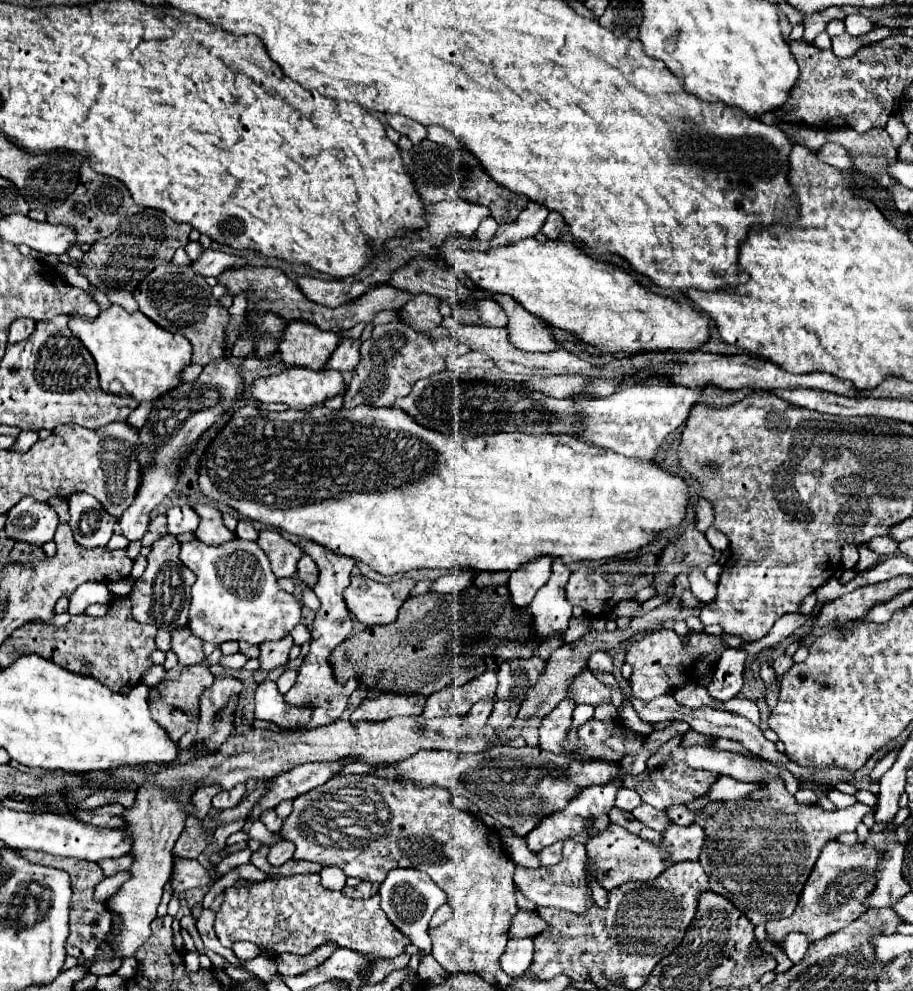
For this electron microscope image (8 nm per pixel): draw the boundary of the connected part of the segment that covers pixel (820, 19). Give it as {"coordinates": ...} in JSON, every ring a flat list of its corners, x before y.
{"coordinates":[[830,7,828,11,822,11,820,15,804,15,804,41,806,43,812,43,814,39,816,39,816,35,820,35,824,29,826,29,826,25,830,23,830,21,834,21,834,19,844,19,844,13,842,13,842,9,838,9,838,7]]}

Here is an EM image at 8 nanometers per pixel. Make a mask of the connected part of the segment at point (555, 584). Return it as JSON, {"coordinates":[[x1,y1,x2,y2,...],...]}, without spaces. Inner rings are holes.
{"coordinates":[[556,559,548,583,528,605,528,611,532,615,532,641,544,643,548,639,558,639,568,629,568,619,572,617,572,605,564,595,568,577,568,567]]}

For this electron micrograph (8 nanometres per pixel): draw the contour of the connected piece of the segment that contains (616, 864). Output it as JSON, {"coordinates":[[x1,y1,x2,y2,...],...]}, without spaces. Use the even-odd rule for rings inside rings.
{"coordinates":[[672,823,668,831,664,831,664,839,660,845,654,845,650,841,642,841,640,837,628,833,620,825,610,825,606,831,594,835,586,849,592,865,596,867,596,881,606,891,626,883,626,881,652,881,656,879,664,869,678,861,698,861,700,847,704,845,704,829,698,825,680,827]]}

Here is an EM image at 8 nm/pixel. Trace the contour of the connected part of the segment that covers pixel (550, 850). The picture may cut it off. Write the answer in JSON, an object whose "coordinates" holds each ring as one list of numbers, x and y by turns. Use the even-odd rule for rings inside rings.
{"coordinates":[[558,841,558,843,552,843,550,847,544,847,544,851,540,851,538,859,542,861,544,867,556,865,556,863,562,859,562,843]]}

